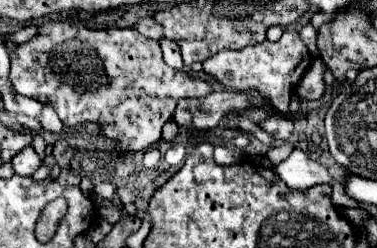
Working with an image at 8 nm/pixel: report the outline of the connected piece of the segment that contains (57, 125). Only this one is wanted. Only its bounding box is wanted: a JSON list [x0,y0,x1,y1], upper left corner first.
[38,106,62,132]

